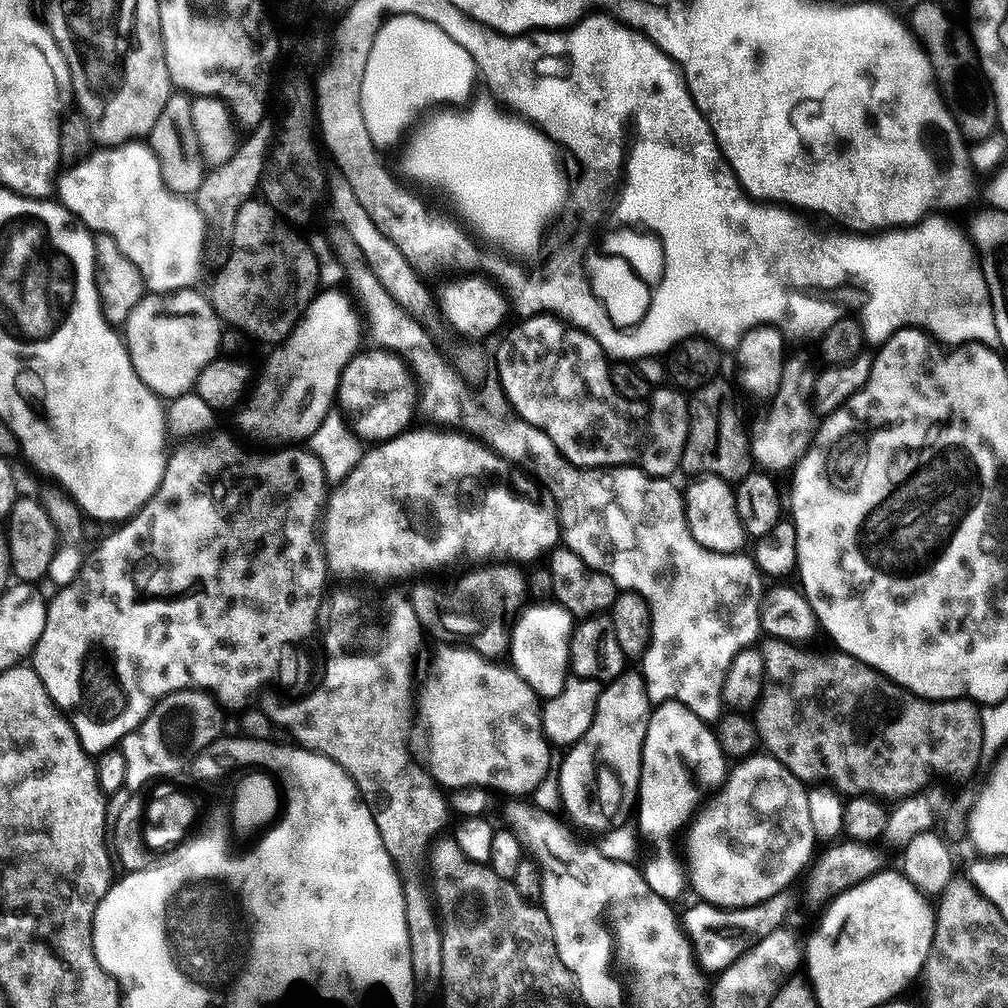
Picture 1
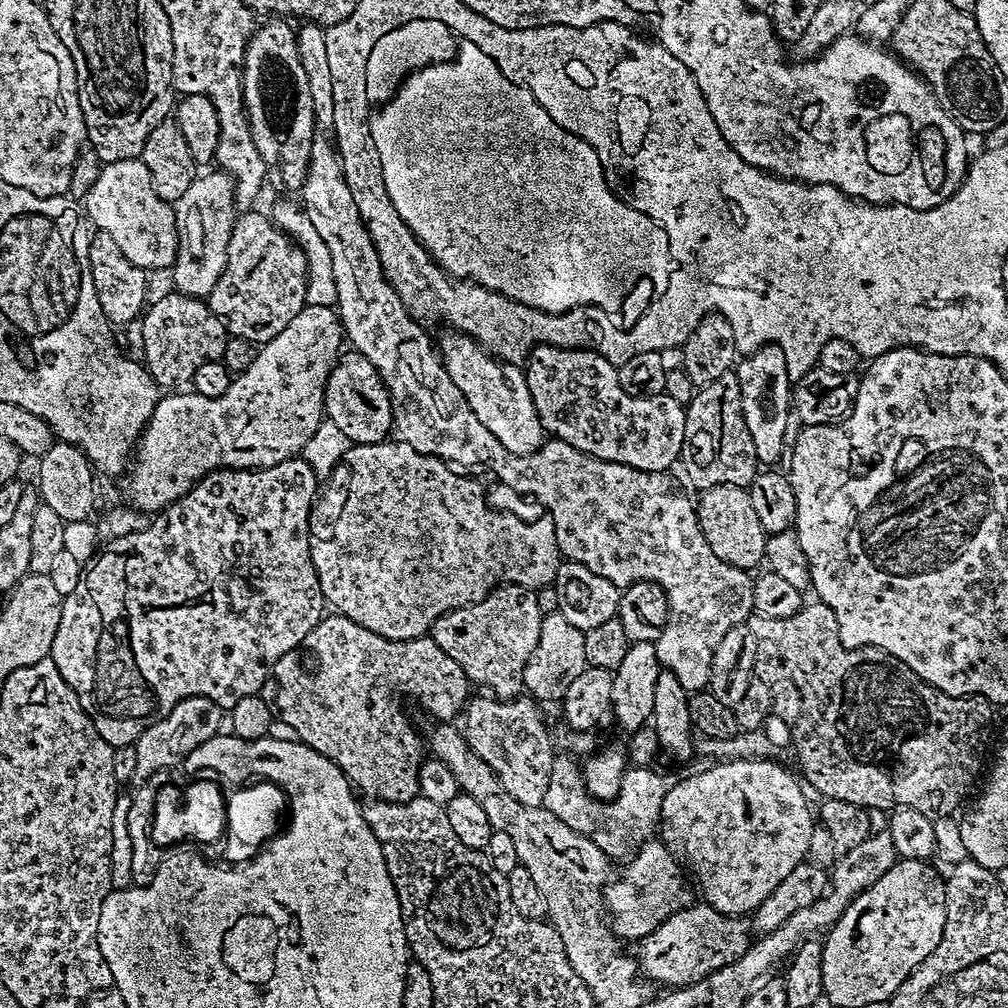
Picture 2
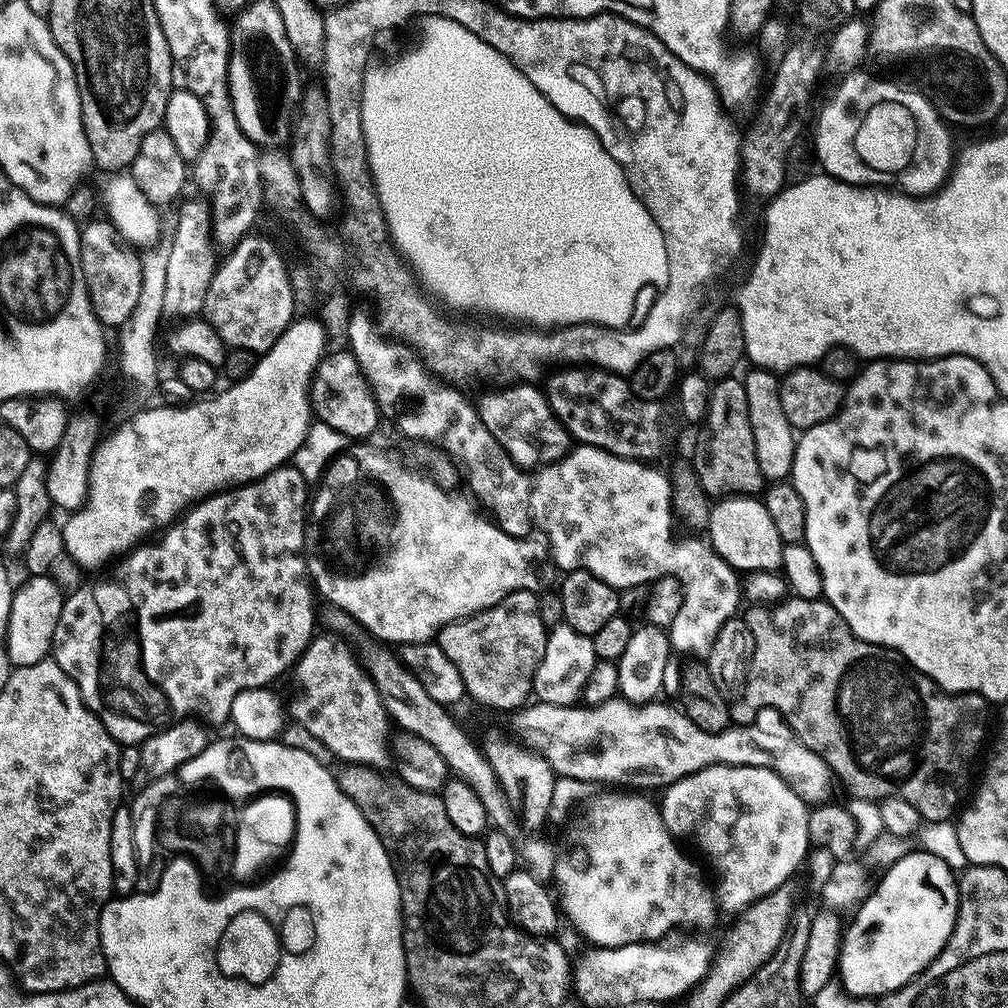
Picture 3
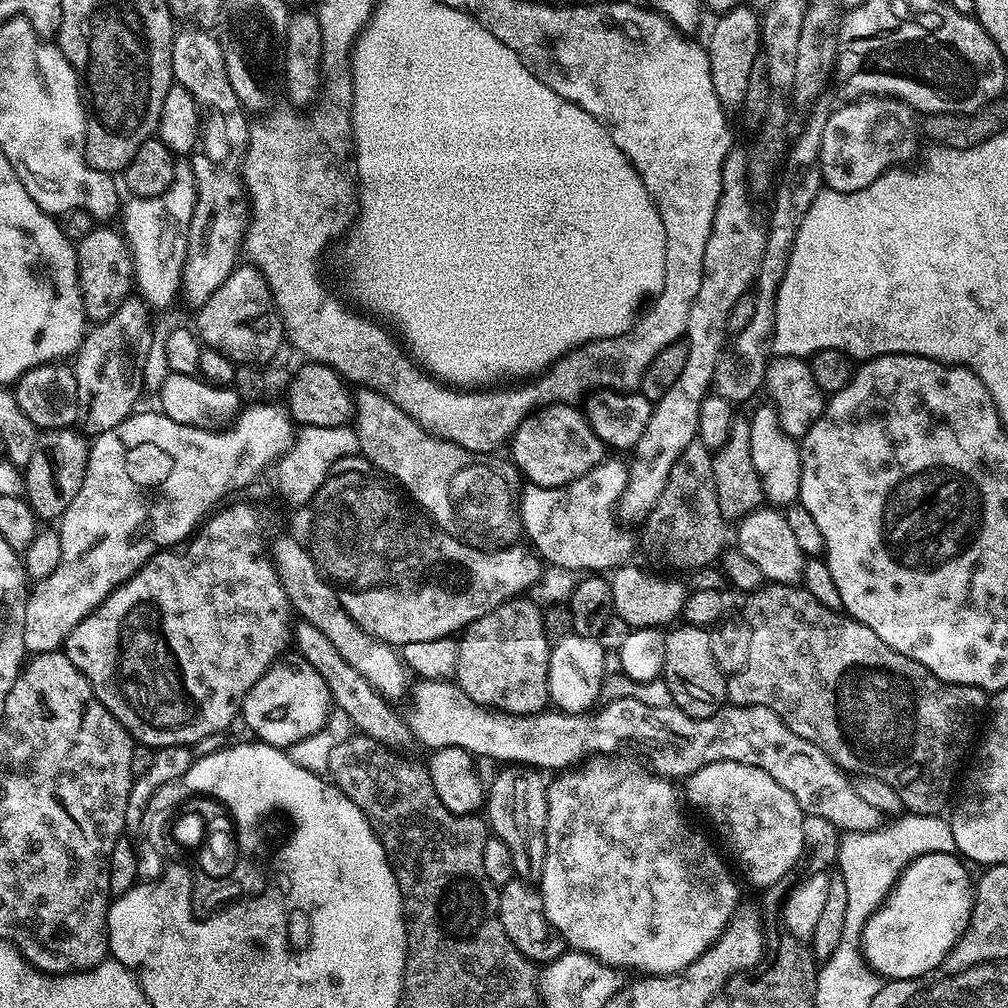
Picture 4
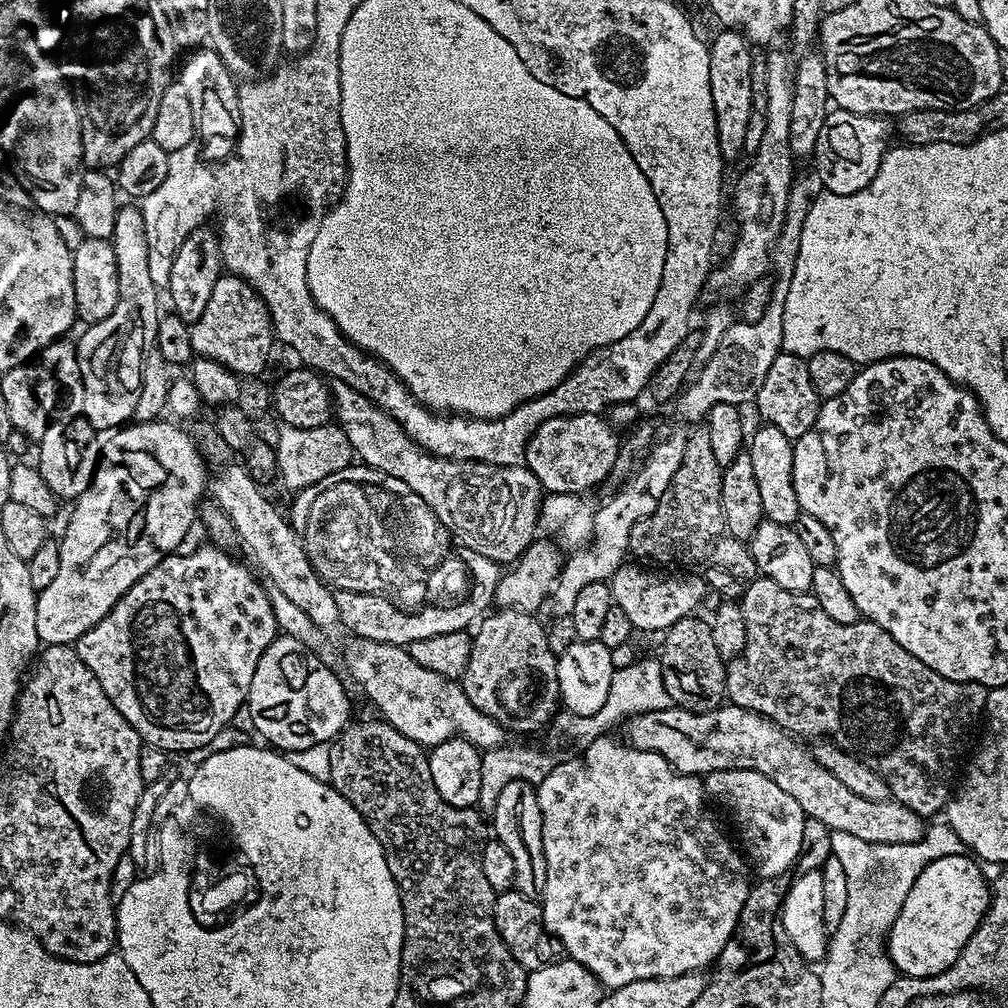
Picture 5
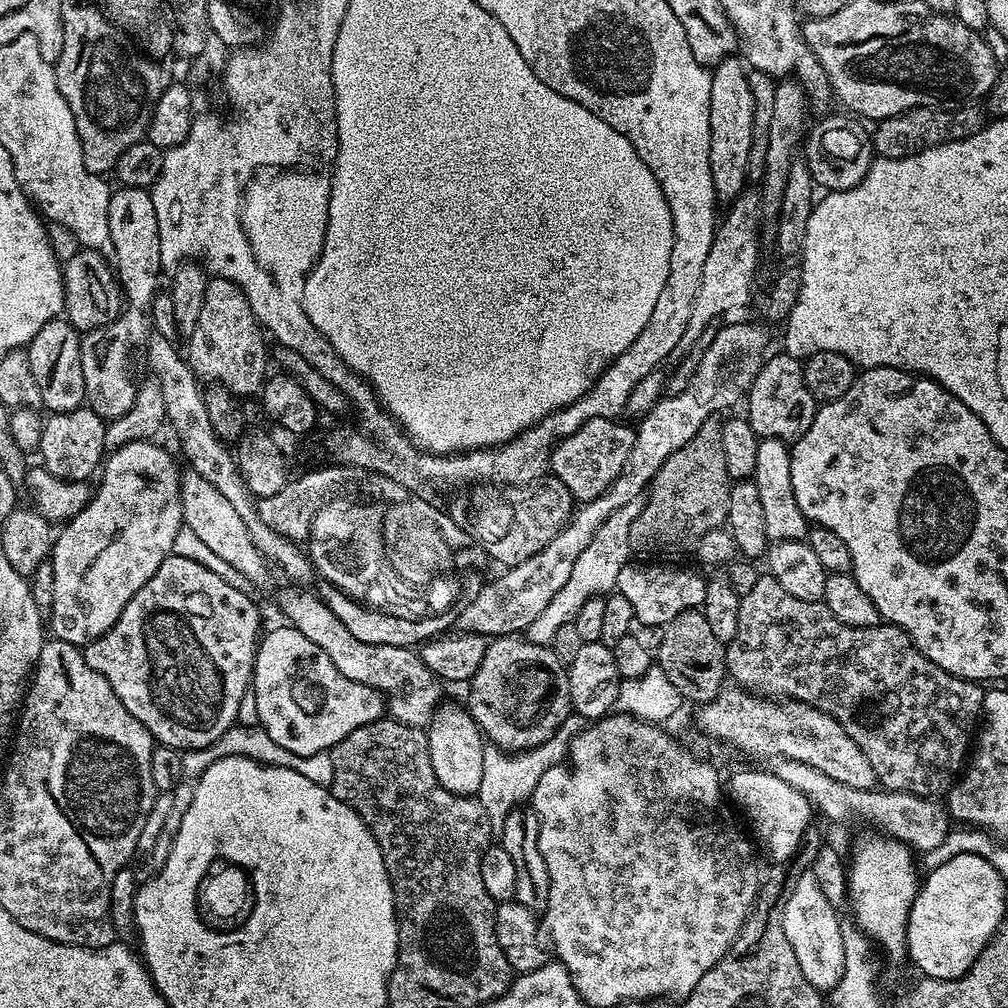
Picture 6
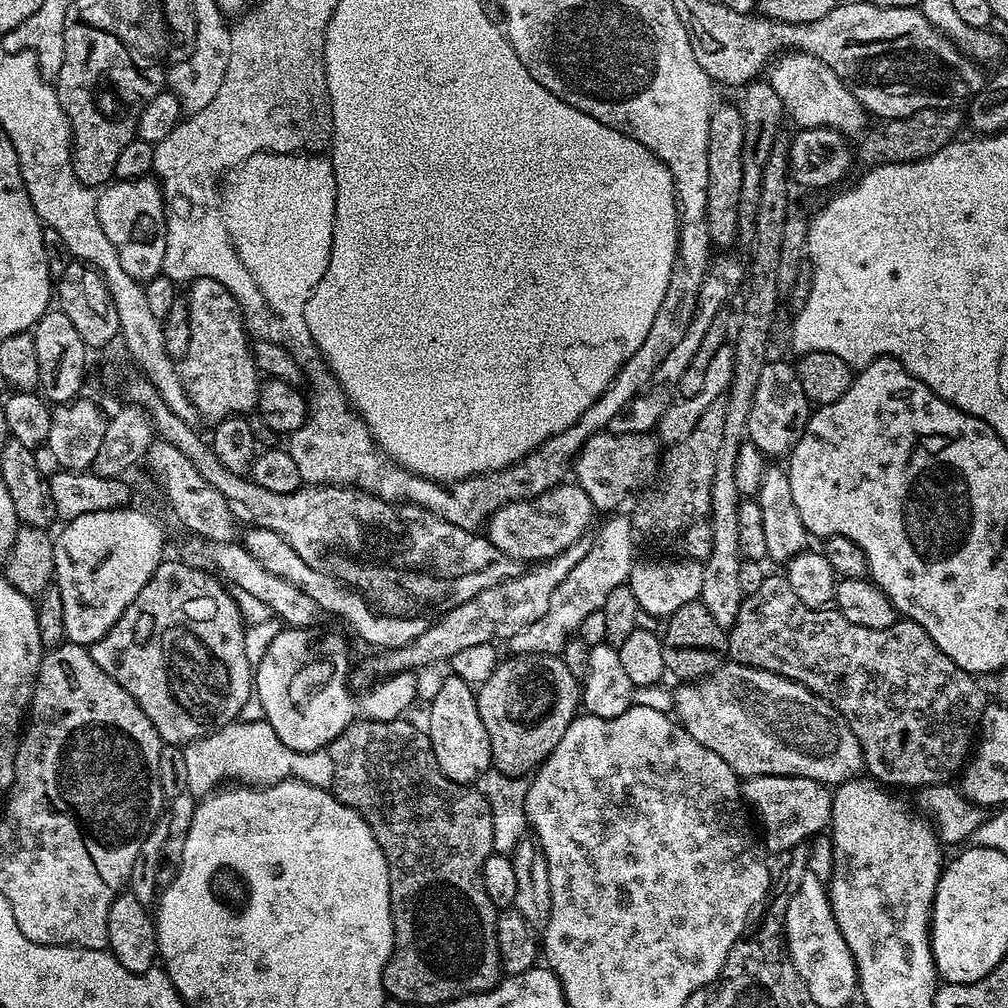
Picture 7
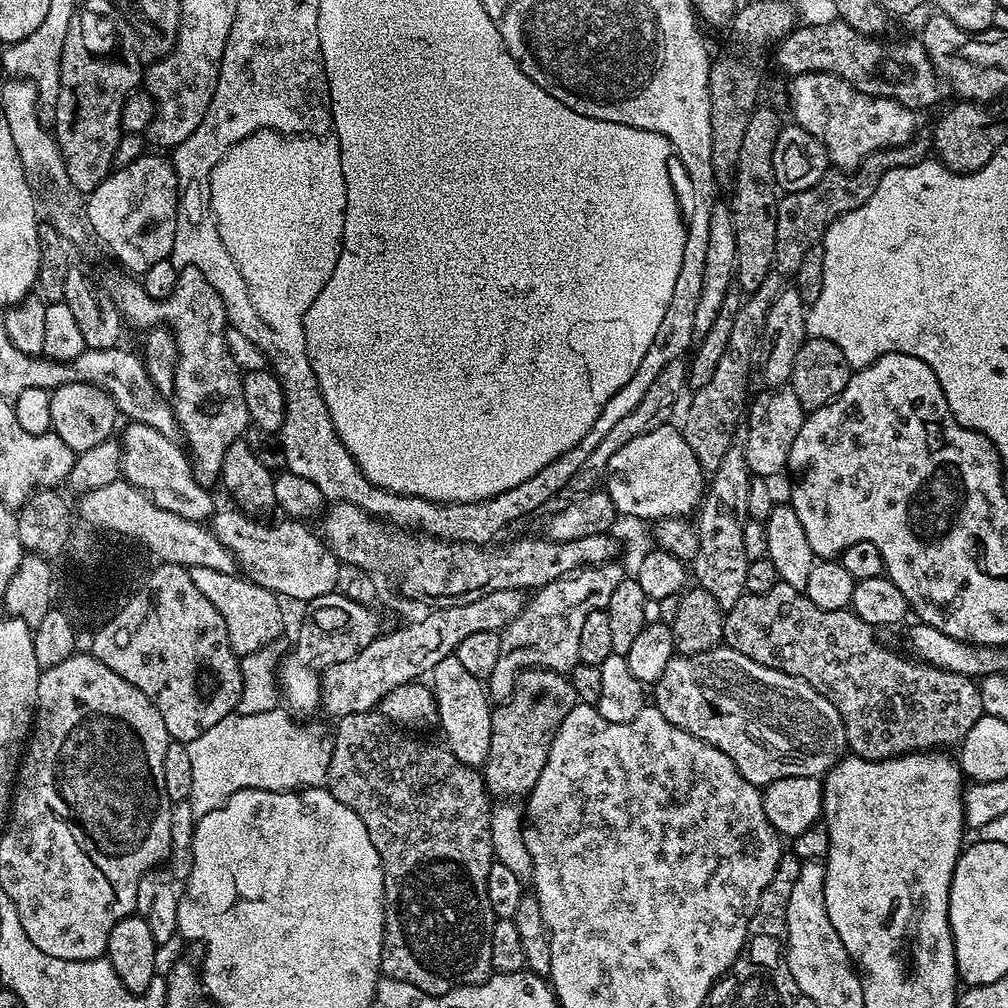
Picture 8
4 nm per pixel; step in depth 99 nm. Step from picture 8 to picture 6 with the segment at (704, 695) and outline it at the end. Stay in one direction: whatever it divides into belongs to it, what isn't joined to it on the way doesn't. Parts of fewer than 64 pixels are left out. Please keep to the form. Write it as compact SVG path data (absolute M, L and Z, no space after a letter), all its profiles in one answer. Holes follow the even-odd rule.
M724 686L715 698L699 705L696 720L708 736L745 752L748 756L776 756L802 762L820 770L834 782L842 782L851 788L877 787L874 766L866 759L866 754L858 750L858 745L846 730L830 714L826 714L813 704L795 698L767 700L764 696L751 696L751 691L740 686Z

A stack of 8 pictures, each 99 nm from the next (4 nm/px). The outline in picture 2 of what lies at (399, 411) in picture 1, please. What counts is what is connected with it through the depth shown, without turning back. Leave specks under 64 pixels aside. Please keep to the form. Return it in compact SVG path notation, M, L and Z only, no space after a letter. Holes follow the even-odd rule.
M348 350L337 359L336 364L330 370L330 378L324 387L324 415L326 420L334 423L352 444L380 444L389 439L393 431L392 426L392 399L388 393L388 387L382 382L376 367L360 352Z

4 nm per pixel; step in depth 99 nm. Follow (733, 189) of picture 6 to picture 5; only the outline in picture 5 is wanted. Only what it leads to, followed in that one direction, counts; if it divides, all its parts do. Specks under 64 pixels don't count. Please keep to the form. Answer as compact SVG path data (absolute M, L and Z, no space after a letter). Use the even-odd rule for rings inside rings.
M720 30L710 40L708 57L710 58L710 98L714 102L716 129L718 130L718 150L725 162L741 159L746 142L746 126L750 126L752 109L752 83L750 66L754 52L743 32L739 30Z

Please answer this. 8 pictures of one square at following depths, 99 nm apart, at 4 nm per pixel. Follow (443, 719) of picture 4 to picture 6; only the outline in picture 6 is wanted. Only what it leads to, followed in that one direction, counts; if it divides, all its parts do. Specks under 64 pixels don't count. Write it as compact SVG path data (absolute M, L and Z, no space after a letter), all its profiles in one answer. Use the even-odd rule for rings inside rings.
M300 586L287 587L281 590L278 603L279 611L284 613L287 623L328 654L345 681L383 693L387 697L386 708L391 719L399 724L423 729L432 719L432 713L441 703L442 696L441 685L419 655L411 647L374 646L370 642L358 642L358 638L354 638L354 634L342 626L338 614L334 614L334 610L330 610L330 606L319 595L311 596L308 590ZM781 759L774 771L782 782L790 782L794 790L798 790L811 800L815 811L820 812L828 822L849 822L848 820L865 820L868 824L877 824L879 831L893 840L901 840L909 848L923 854L934 850L934 846L942 846L950 831L950 813L939 799L927 796L916 796L912 792L889 792L887 790L869 790L867 788L851 788L842 782L834 782L820 770L806 766L802 762Z

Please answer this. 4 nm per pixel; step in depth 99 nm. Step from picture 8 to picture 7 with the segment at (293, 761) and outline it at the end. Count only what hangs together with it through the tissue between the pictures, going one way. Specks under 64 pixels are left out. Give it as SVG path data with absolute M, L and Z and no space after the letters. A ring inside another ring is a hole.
M266 719L258 721L239 721L217 728L207 736L192 741L184 748L186 754L187 791L197 798L203 798L215 791L225 782L239 782L244 786L267 786L279 784L281 780L300 780L315 788L331 789L334 778L334 762L330 762L327 750L316 752L299 752L283 744L278 734L271 728Z

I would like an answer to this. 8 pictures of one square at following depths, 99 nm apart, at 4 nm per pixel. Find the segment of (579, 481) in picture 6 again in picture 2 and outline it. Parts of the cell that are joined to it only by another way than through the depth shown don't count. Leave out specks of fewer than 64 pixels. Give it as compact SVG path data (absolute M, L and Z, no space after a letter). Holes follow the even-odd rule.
M447 330L438 336L438 355L444 361L444 368L454 378L454 386L462 390L462 398L478 414L478 422L498 438L510 454L529 456L538 452L546 443L546 429L534 410L534 398L530 398L530 386L523 371L517 365L501 362L491 352L484 351L477 340L463 332Z

